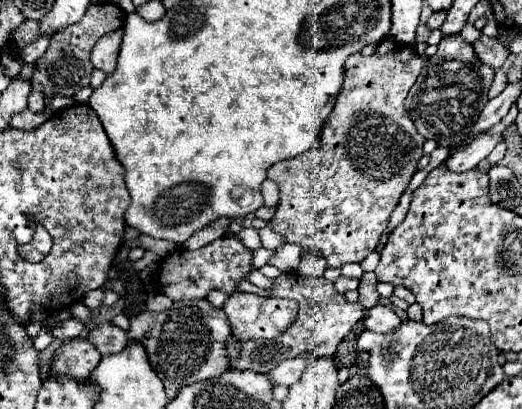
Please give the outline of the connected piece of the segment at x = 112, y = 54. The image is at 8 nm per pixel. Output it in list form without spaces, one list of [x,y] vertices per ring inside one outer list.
[[[113,31],[113,33],[107,33],[103,35],[93,53],[91,53],[91,63],[95,69],[101,69],[105,73],[111,73],[117,65],[117,55],[119,55],[119,45],[121,45],[121,39],[123,39],[123,31]]]

